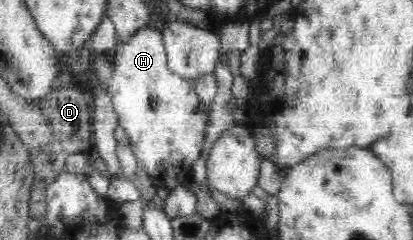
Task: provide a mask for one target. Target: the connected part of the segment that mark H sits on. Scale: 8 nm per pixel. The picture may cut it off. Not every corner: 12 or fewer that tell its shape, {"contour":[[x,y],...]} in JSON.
{"contour":[[158,29],[114,59],[113,109],[170,217],[197,213],[209,109]]}

